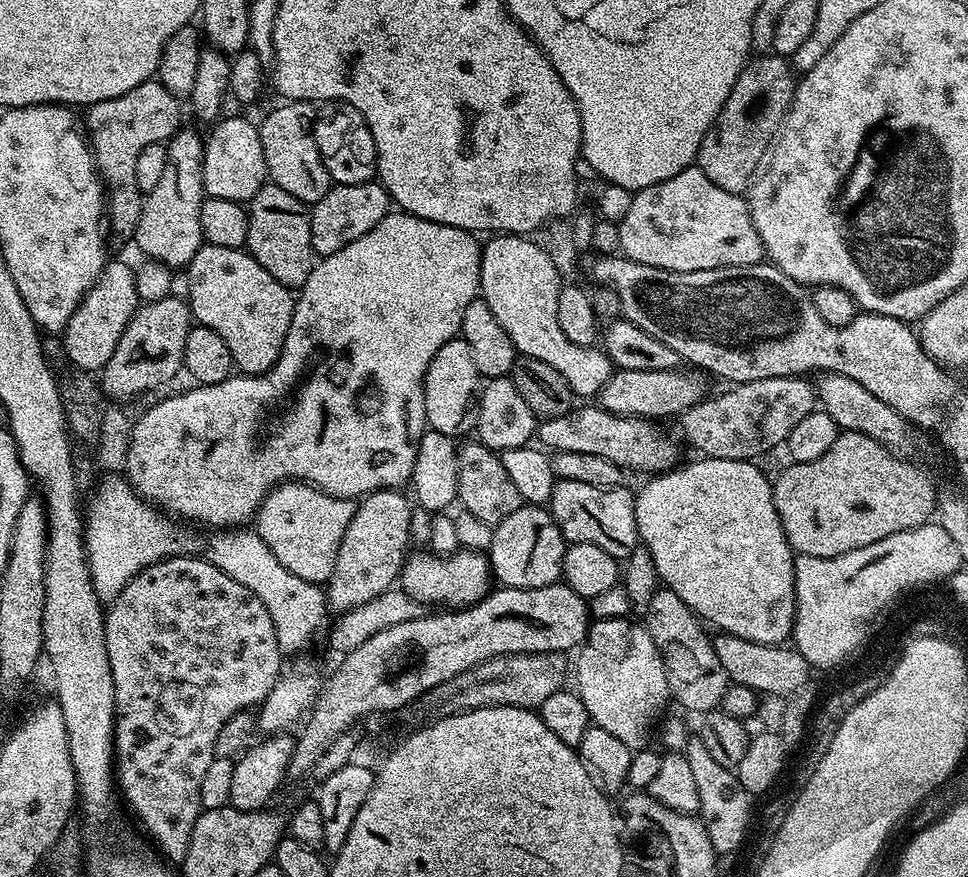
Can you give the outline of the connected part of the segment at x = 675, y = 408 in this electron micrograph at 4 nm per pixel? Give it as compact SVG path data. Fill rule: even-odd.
M683 367L670 370L626 370L613 371L612 377L598 393L599 407L619 416L638 416L653 422L663 421L663 416L679 417L690 406L699 404L709 395L709 377L700 370L687 370Z

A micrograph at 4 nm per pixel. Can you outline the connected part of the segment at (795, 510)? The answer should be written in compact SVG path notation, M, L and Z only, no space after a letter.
M841 431L834 446L830 446L822 458L801 464L789 463L789 468L780 477L775 477L772 497L793 553L814 558L834 558L838 554L882 542L882 538L895 532L929 523L938 507L938 484L912 463L916 462L896 456L874 438L850 431Z

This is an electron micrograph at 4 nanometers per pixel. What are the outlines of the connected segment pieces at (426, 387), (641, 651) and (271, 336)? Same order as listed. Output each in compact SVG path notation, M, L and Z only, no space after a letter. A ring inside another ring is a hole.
M459 338L446 342L428 363L426 378L422 381L422 403L427 427L453 438L464 438L460 436L471 433L476 427L480 409L481 387L482 377L478 366L474 366L470 346Z
M604 619L593 621L589 625L588 636L577 651L578 660L574 662L574 680L576 676L576 691L586 705L589 719L597 728L610 731L616 738L626 743L632 751L645 749L649 738L655 733L662 712L670 704L671 692L669 680L666 678L661 652L654 644L647 627L636 623L635 619Z
M203 243L198 251L194 254L194 258L186 266L188 272L188 293L186 299L189 309L192 313L192 319L199 327L214 330L214 334L222 337L222 342L226 342L226 346L230 346L230 354L232 355L232 363L241 373L249 376L260 376L263 372L269 370L276 365L280 357L282 346L286 342L286 330L290 330L290 318L292 317L292 305L294 303L293 293L286 286L282 286L282 282L278 282L274 278L270 278L270 274L266 274L266 270L262 270L258 266L258 262L244 248L227 248L226 246L214 246L213 244Z

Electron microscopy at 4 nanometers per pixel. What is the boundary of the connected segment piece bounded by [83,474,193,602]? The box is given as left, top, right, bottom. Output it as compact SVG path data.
M108 474L97 486L96 493L86 500L86 515L83 517L84 551L88 553L90 578L101 602L118 598L126 582L146 566L193 551L186 529L179 528L175 519L145 502L125 477L123 480L116 475L120 474Z

